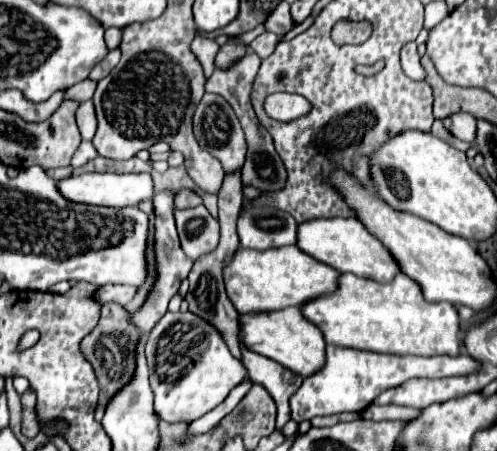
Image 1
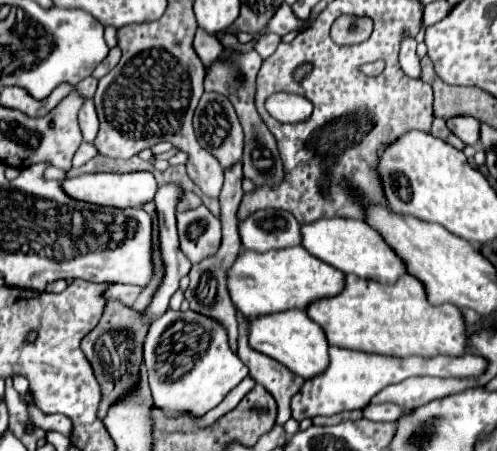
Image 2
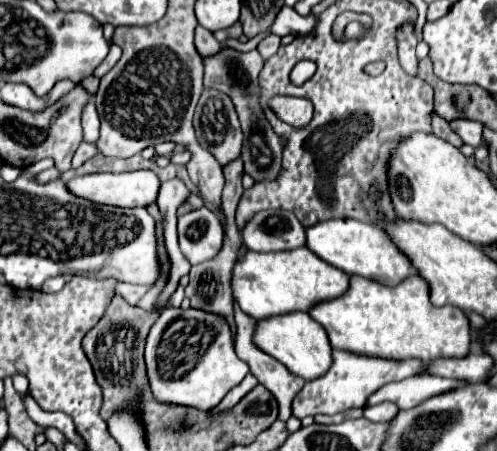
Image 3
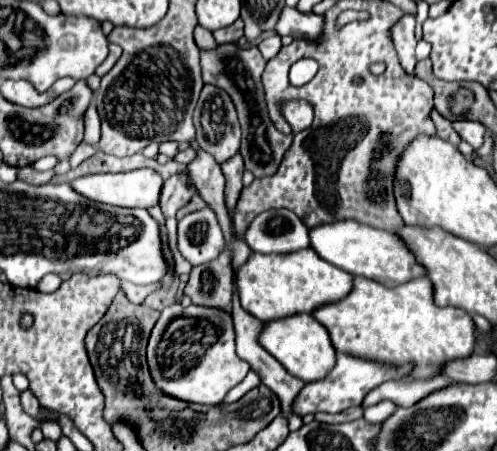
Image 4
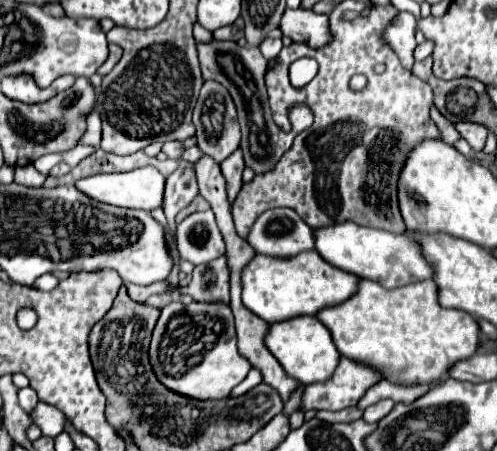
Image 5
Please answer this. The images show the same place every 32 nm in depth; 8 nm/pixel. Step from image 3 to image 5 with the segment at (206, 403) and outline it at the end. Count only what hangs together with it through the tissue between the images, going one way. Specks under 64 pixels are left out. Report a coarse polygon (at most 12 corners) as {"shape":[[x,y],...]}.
{"shape":[[170,302],[150,356],[158,380],[226,398],[252,364],[228,304]]}

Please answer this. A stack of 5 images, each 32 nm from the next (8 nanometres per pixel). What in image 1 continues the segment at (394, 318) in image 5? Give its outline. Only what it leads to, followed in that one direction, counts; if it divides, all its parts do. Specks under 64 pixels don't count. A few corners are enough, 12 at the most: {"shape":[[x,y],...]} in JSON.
{"shape":[[342,274],[302,306],[328,344],[458,356],[454,304]]}

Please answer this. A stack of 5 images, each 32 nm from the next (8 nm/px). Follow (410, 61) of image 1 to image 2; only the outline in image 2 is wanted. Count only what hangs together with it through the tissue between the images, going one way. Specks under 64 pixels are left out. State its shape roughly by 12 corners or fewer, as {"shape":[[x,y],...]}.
{"shape":[[416,40],[400,44],[400,66],[412,78],[420,76]]}

